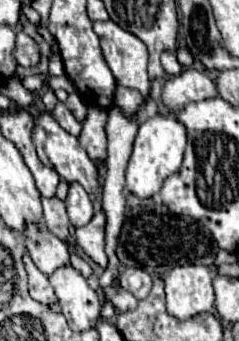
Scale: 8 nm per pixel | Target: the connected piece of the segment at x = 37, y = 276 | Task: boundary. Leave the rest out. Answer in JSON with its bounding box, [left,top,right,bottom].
[24,255,56,305]

